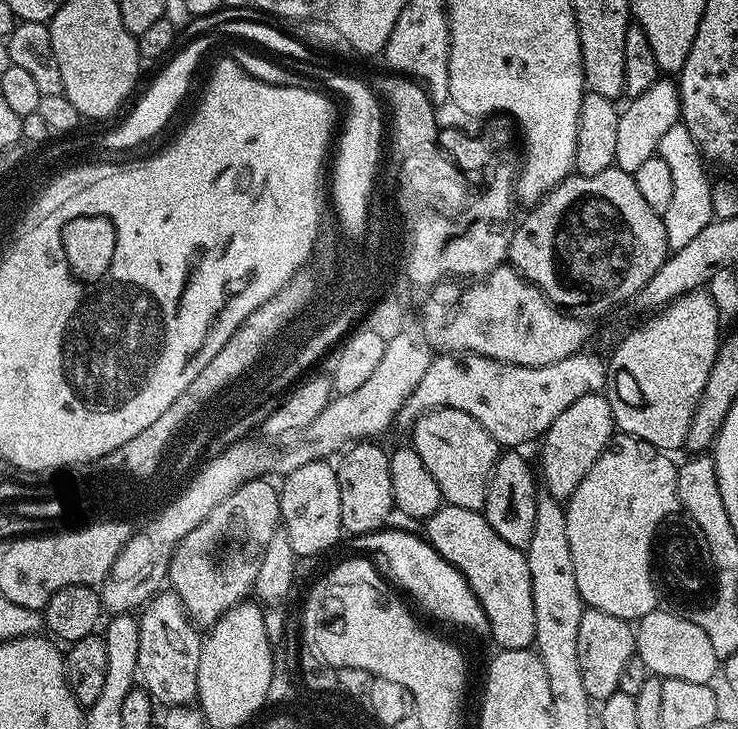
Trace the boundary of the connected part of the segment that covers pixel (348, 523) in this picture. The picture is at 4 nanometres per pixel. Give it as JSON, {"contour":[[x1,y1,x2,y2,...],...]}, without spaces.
{"contour":[[357,442,339,457,340,464,336,468,338,498,342,498,342,529,349,537,381,531,389,523,387,520,394,516,394,486,390,486,389,453,383,452,376,444,379,443]]}

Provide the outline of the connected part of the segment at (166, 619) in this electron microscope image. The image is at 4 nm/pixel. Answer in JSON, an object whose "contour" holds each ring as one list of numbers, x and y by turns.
{"contour":[[171,590,161,591,144,605,139,613,138,673,139,683,157,705,188,706,197,699,198,662,201,633,193,624,182,602]]}

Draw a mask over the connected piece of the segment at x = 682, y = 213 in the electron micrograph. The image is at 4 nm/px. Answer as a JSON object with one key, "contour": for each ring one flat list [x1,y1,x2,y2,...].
{"contour":[[683,122,670,126,670,130,662,134,658,154,666,162,666,166,670,166,670,175,674,177,674,195,670,198,670,206,666,206,662,215,668,247,675,250,687,246,690,238,695,238,713,220,713,185,708,184,708,178,704,174,705,165,702,163,698,146,694,138,690,138,690,130,686,130]]}

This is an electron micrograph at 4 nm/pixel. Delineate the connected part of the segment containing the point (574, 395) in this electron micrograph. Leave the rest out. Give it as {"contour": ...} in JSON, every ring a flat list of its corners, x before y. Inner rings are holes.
{"contour":[[581,350,575,356,562,358,562,362,533,368,507,364,489,356,437,355,426,374,422,374,422,382,418,382,406,406,402,406,399,423,411,426,432,408,453,408,470,414,505,449,519,449,519,444,539,441,566,406,578,402,578,398,586,398,586,394,605,391,605,361,603,364,598,357,586,353]]}

